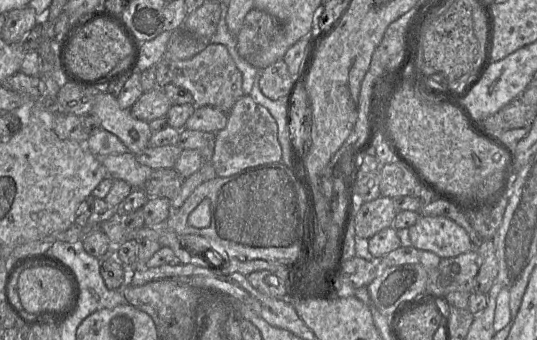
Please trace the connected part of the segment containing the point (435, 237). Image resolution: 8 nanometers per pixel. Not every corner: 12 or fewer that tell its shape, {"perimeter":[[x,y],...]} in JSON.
{"perimeter":[[420,215],[413,247],[440,258],[474,250],[466,230],[445,216]]}

